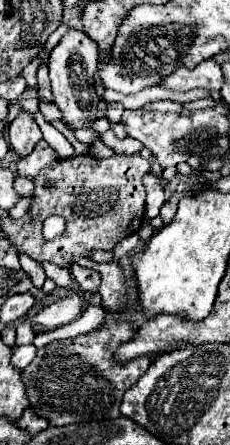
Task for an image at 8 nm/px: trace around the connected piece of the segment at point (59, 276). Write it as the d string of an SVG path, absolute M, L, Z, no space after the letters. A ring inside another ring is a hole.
M41 262L41 266L45 268L45 274L47 274L47 278L51 278L57 286L62 286L67 288L67 286L71 286L71 276L69 276L69 270L67 268L61 268L61 266L57 266L57 264L49 264L49 262Z

